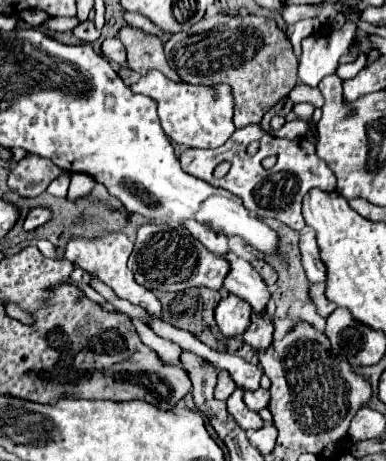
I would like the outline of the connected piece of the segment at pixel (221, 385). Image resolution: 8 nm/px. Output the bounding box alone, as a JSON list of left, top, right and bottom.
[214,370,236,402]

